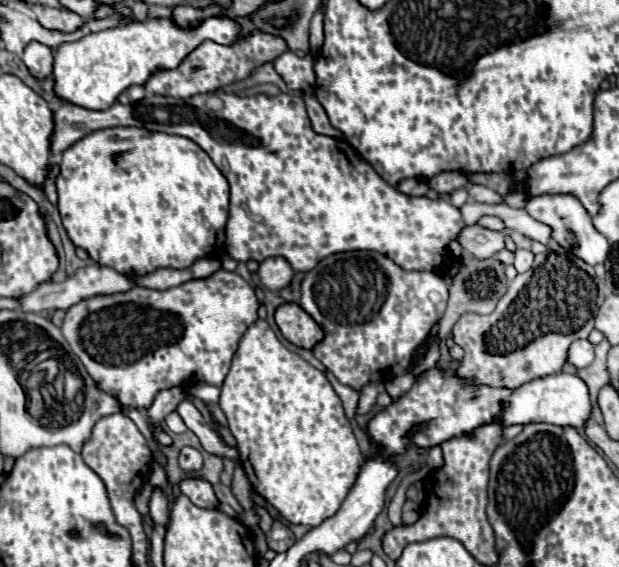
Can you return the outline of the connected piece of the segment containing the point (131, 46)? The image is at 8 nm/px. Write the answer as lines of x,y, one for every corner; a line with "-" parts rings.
159,18
145,22
131,22
111,30
93,32
75,42
65,42
55,52
53,80
55,96
87,110
107,110
117,96
133,86
145,84
155,70
177,68
181,60
197,48
203,40
215,40
219,44
231,44
237,40
241,26
229,18
207,18
197,28
179,28
171,18

